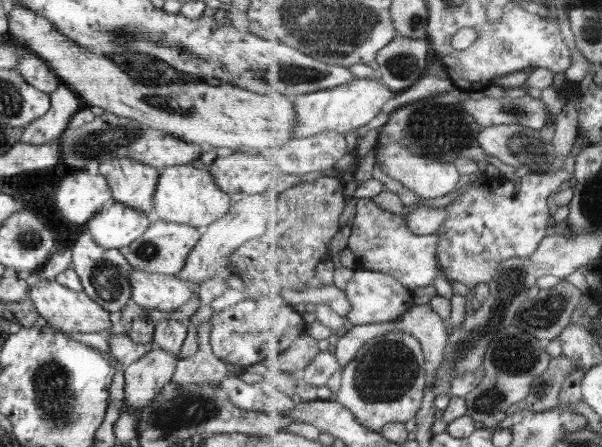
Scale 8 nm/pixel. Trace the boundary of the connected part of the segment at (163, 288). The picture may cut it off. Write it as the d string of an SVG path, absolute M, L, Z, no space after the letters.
M134 269L129 275L129 282L132 288L131 298L138 305L158 311L174 311L180 309L184 303L188 303L195 293L199 291L199 285L194 282L184 281L177 274L168 275L163 273L148 273Z

